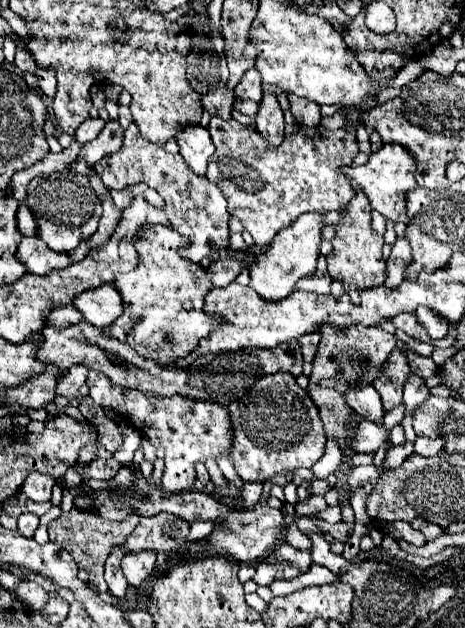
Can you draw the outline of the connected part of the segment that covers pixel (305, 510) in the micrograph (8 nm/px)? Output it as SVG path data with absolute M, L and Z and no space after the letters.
M314 496L314 498L310 498L310 500L298 502L298 504L294 506L294 516L312 516L314 512L318 512L318 510L322 510L322 508L326 508L326 506L328 506L328 504L324 502L322 496Z

